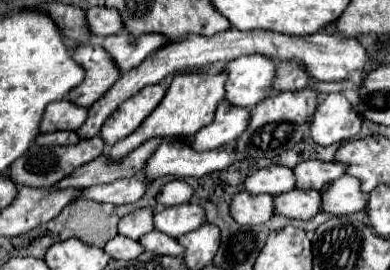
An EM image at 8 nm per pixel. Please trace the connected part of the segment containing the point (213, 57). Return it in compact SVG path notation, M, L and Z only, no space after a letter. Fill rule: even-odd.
M235 27L221 31L213 37L203 37L203 35L185 35L181 41L171 41L165 47L161 47L159 51L155 51L153 55L145 57L141 65L133 67L131 71L123 73L121 79L117 79L117 83L97 101L93 103L93 107L89 107L89 117L87 121L77 129L77 133L83 139L89 139L93 135L99 135L99 129L103 125L103 121L123 103L127 101L131 95L135 95L137 91L141 91L145 85L153 85L159 83L161 79L165 79L167 75L175 75L175 73L183 73L183 71L197 71L209 65L219 65L237 59L239 55L251 55L251 53L261 53L261 55L269 55L275 57L279 61L285 59L297 59L307 67L307 73L319 81L343 81L349 77L349 73L353 71L363 71L369 57L365 47L357 41L357 39L341 39L339 35L325 35L325 33L317 33L317 35L277 35L271 31L237 31Z

